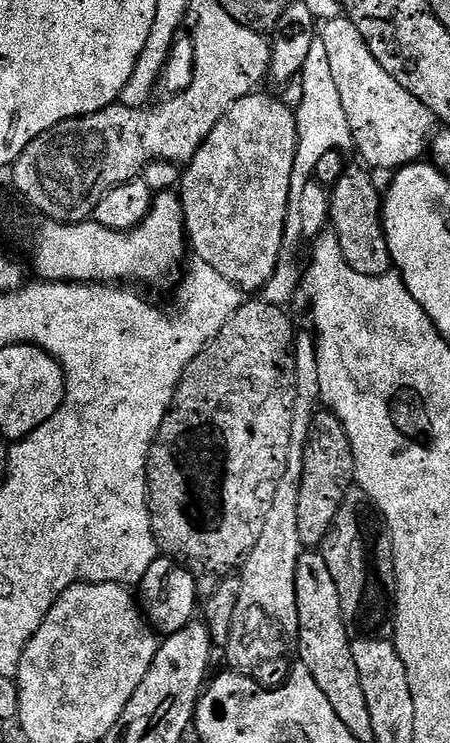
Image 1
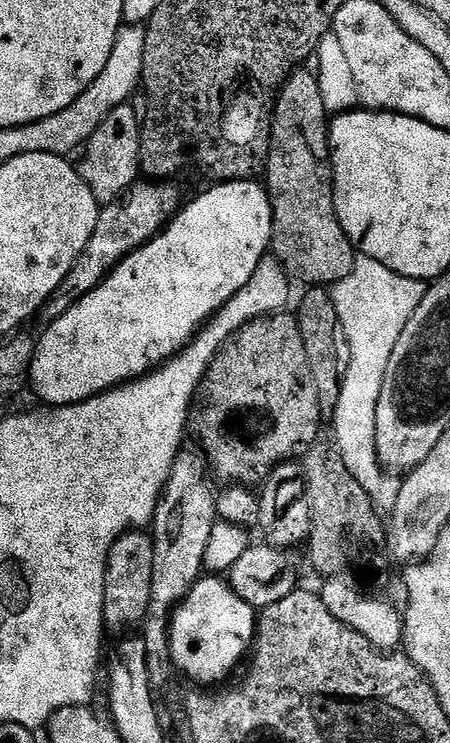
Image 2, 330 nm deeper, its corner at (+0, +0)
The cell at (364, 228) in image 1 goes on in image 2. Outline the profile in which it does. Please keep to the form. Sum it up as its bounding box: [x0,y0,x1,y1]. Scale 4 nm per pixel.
[266,71,358,286]

